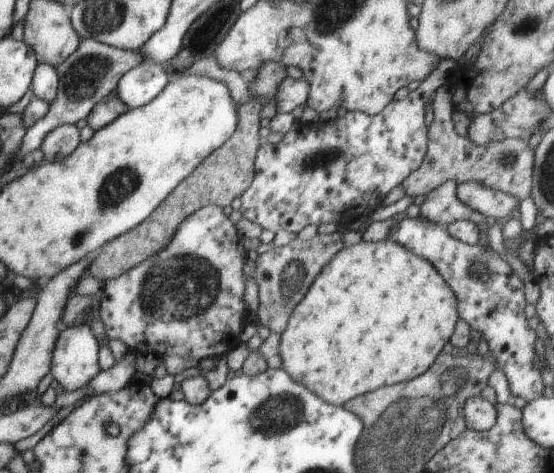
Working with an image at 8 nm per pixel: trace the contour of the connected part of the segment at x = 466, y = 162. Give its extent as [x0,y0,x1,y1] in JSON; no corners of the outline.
[401,81,535,202]

